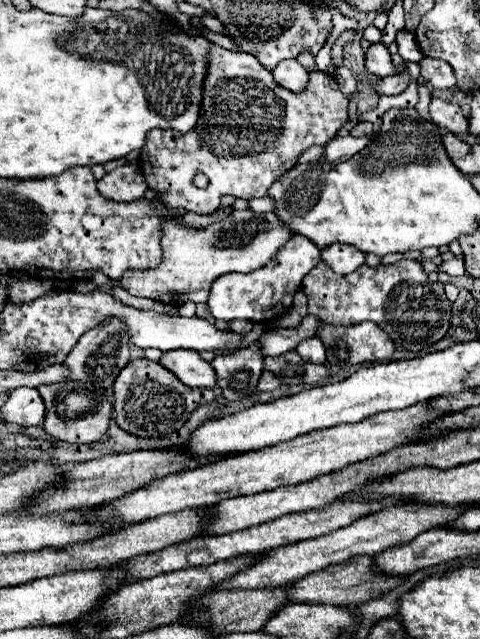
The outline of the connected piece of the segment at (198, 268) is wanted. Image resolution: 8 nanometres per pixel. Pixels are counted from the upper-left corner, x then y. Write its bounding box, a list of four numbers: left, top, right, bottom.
[121,210,295,306]

